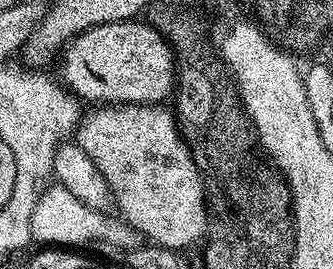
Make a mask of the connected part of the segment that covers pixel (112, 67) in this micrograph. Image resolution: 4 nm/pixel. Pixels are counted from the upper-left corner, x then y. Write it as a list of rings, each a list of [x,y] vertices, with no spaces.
[[[138,19],[102,24],[80,33],[62,49],[62,60],[62,83],[83,102],[159,104],[172,95],[177,80],[177,61],[170,44],[158,30]]]

